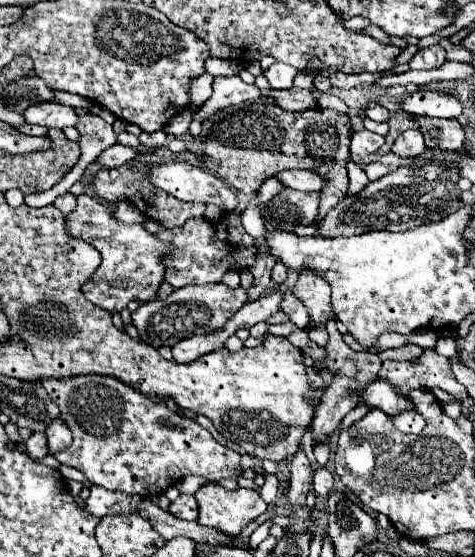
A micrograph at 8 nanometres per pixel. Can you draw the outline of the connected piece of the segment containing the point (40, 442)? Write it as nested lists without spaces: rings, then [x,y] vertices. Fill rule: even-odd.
[[[34,432],[34,434],[26,440],[26,448],[28,448],[28,454],[30,454],[32,458],[44,458],[44,456],[48,456],[46,434],[44,434],[44,432]]]

